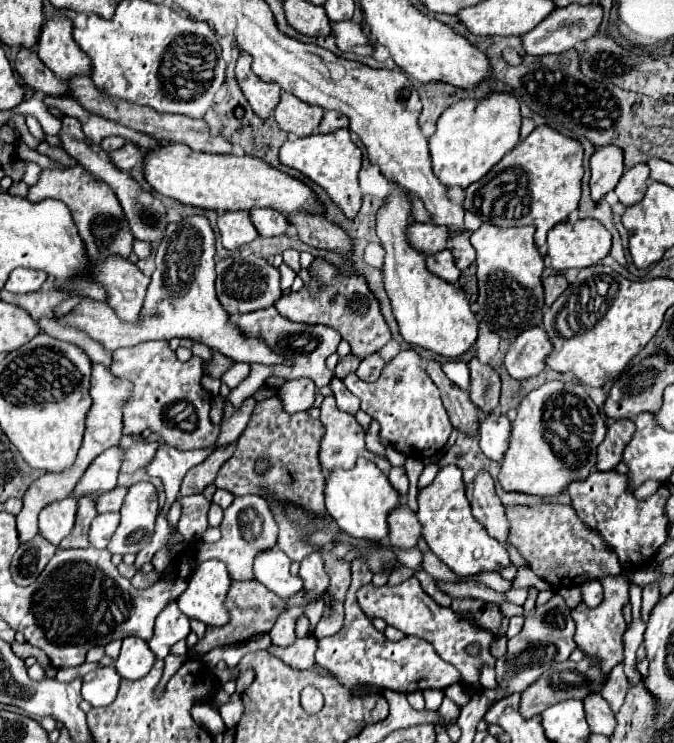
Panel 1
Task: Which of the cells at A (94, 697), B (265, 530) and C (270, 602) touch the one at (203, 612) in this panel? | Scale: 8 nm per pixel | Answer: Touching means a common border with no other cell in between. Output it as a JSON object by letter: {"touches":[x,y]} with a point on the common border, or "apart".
{"A":"apart","B":{"touches":[223,562]},"C":{"touches":[227,610]}}

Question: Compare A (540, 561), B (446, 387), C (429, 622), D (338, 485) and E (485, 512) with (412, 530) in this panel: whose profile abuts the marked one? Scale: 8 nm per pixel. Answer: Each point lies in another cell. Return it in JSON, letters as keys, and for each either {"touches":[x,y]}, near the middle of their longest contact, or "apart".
{"A":"apart","B":"apart","C":"apart","D":{"touches":[387,521]},"E":"apart"}

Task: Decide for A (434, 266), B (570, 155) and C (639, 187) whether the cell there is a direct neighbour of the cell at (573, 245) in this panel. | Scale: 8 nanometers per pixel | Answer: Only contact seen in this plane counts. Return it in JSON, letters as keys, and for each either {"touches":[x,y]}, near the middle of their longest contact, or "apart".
{"A":"apart","B":{"touches":[552,228]},"C":"apart"}

